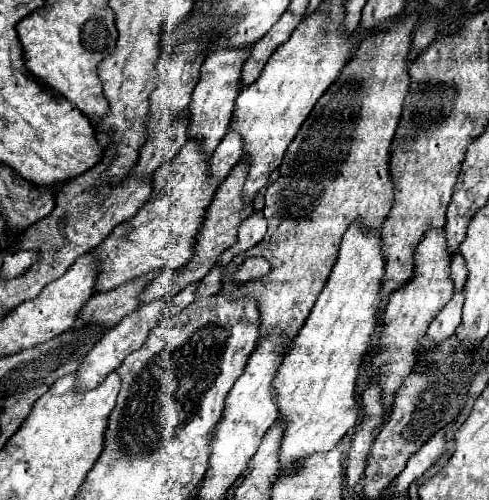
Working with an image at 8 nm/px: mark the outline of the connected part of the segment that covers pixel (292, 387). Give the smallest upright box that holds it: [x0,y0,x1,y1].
[273,222,385,482]

